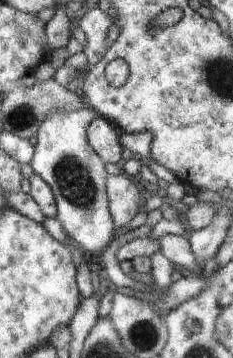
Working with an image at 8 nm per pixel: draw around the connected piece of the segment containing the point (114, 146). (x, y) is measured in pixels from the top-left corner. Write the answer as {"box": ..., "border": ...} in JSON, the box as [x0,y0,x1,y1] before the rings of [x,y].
{"box":[87,118,122,165],"border":[[[106,118],[93,120],[87,128],[87,139],[92,150],[105,162],[121,165],[122,149],[116,132]]]}

